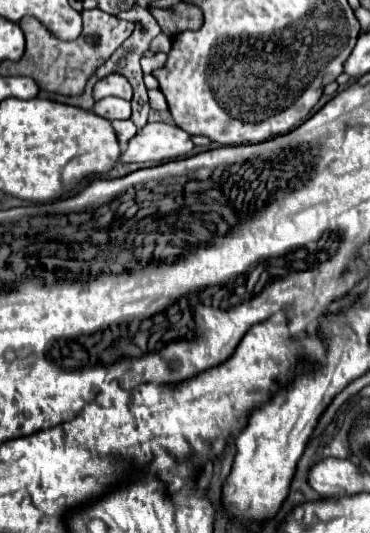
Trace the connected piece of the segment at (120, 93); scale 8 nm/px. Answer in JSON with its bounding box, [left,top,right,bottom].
[92,72,132,100]

